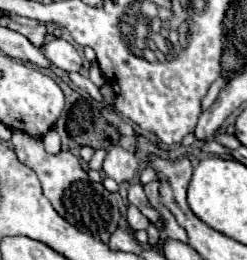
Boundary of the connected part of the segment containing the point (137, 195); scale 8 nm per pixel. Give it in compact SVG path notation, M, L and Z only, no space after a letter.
M131 182L127 200L129 200L131 204L135 204L151 222L157 222L157 220L161 218L161 214L157 214L157 210L153 210L153 208L149 206L149 202L147 202L147 198L145 198L145 192L143 192L143 186L141 186L139 182Z

